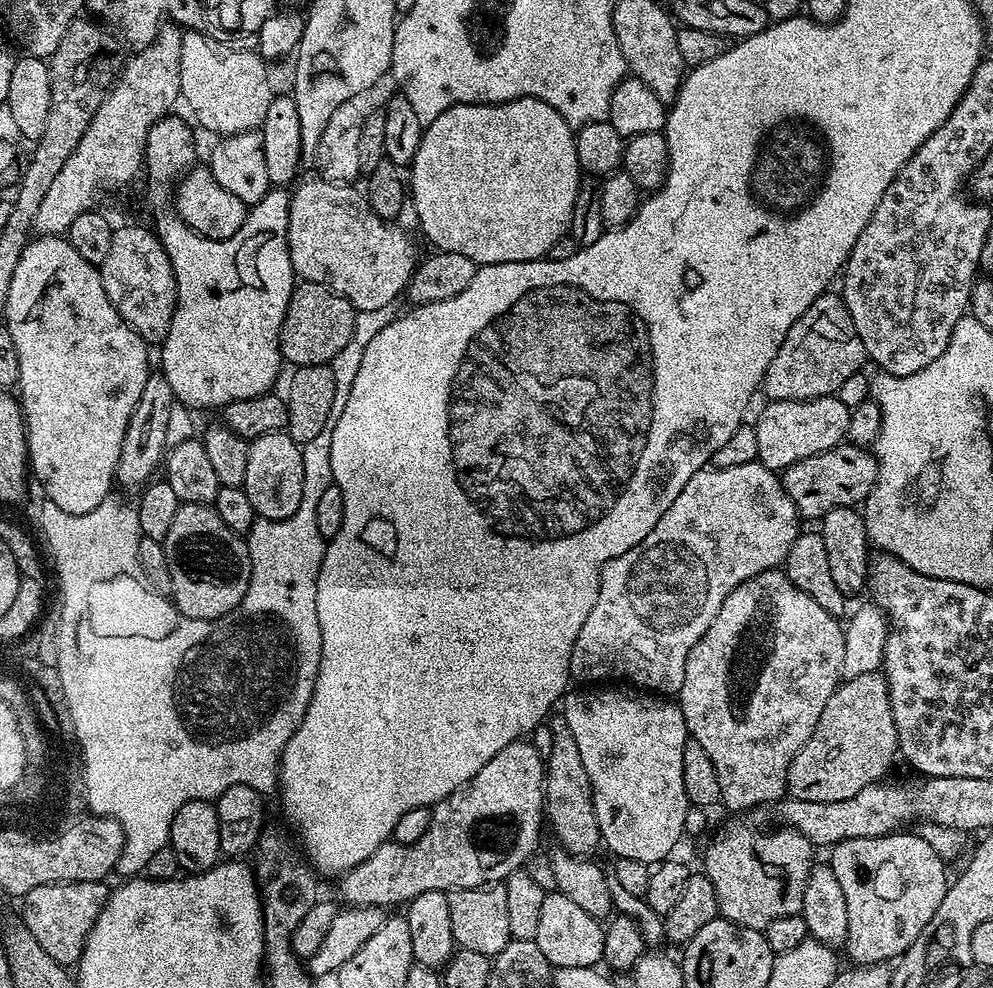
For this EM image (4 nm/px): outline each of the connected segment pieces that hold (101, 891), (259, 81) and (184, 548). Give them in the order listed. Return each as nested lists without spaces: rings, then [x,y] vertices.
[[[99,880],[77,884],[51,884],[37,886],[30,890],[30,894],[23,896],[22,919],[26,930],[30,930],[34,938],[38,938],[42,950],[46,950],[46,954],[50,954],[54,962],[65,966],[79,965],[86,938],[108,900],[110,888],[106,885],[107,883]]]
[[[188,30],[182,38],[180,94],[183,103],[188,103],[197,122],[206,131],[213,132],[216,138],[259,129],[274,95],[272,84],[268,81],[269,65],[255,51],[227,48],[202,33],[200,30]]]
[[[181,504],[170,534],[162,542],[170,566],[173,604],[186,618],[217,620],[242,602],[250,586],[252,563],[248,542],[218,518],[215,507],[207,504]]]

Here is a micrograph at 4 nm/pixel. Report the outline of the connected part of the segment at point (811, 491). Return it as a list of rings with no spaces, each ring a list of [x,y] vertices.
[[[842,442],[836,448],[814,454],[810,458],[802,458],[802,462],[794,462],[789,468],[783,469],[780,485],[794,502],[801,517],[823,518],[835,508],[856,508],[863,505],[874,490],[877,474],[876,457],[869,449]]]

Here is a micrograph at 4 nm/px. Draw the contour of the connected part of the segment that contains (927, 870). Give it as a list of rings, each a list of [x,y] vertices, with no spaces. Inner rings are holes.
[[[901,830],[892,832],[889,836],[874,838],[850,838],[846,842],[835,845],[831,849],[830,865],[837,875],[838,883],[842,886],[842,895],[846,898],[846,915],[848,938],[846,949],[853,965],[883,964],[895,961],[903,956],[912,945],[914,938],[922,934],[926,922],[934,918],[934,910],[942,906],[942,898],[950,886],[950,876],[946,862],[918,834],[911,836],[911,831]]]

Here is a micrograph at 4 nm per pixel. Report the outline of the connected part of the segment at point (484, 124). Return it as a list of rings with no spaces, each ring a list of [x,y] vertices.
[[[529,96],[505,104],[455,104],[442,114],[438,114],[434,122],[426,125],[422,142],[418,142],[418,154],[414,154],[410,165],[410,208],[416,211],[416,220],[420,223],[425,238],[433,244],[433,249],[462,254],[474,261],[477,266],[526,262],[544,258],[550,246],[558,242],[558,238],[569,235],[570,218],[574,214],[574,198],[578,198],[581,183],[582,169],[576,153],[573,125],[568,124],[566,118],[562,118],[562,114],[554,110],[554,106]]]

